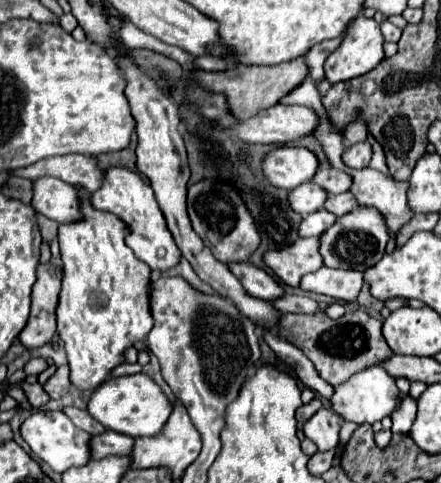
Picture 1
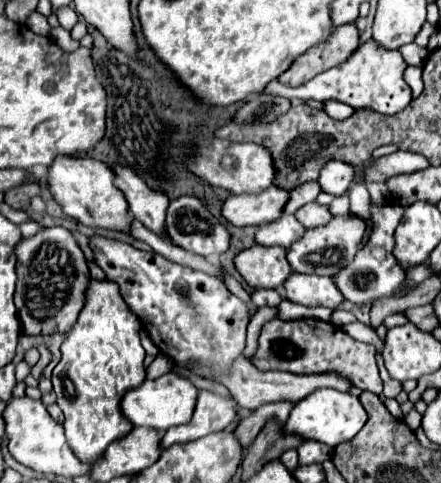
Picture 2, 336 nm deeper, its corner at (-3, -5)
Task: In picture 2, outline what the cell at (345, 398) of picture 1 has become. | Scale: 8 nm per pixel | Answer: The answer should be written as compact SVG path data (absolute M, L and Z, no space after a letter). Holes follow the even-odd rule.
M322 388L322 390L310 392L306 398L294 404L294 410L290 412L284 424L284 434L296 434L304 440L316 440L336 448L340 442L348 442L352 436L356 436L362 430L366 420L368 420L368 414L364 412L356 396L338 392L332 388Z

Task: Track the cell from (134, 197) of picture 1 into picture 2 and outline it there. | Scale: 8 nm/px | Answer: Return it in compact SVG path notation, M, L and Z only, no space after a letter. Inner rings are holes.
M58 156L48 168L48 190L64 214L72 216L90 228L108 228L114 232L128 232L132 216L128 214L128 202L124 194L114 186L114 172L108 164L92 158Z

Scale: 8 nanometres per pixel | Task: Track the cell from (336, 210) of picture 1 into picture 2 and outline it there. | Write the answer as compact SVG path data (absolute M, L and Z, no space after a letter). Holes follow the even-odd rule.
M310 202L306 206L302 206L296 214L298 222L304 226L304 228L316 228L316 226L322 226L324 222L328 222L332 218L332 214L328 212L326 206L320 206L316 202Z

